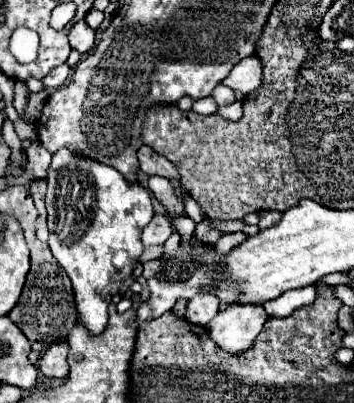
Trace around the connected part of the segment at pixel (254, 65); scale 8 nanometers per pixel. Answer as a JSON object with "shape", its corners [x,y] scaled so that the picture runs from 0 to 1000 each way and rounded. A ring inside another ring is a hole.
{"shape":[[[703,139],[681,149],[658,174],[653,189],[636,199],[636,213],[653,223],[675,223],[686,233],[709,233],[743,203],[743,159],[726,139]]]}

